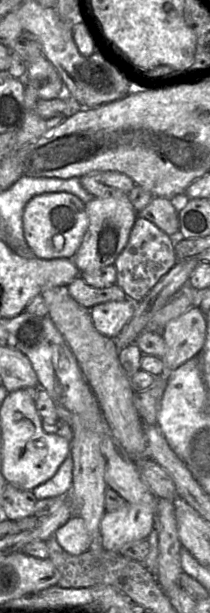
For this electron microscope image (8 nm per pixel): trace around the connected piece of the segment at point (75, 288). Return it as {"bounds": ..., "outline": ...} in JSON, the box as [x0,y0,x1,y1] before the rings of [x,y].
{"bounds":[67,277,128,309],"outline":[[[82,277],[74,279],[67,285],[67,289],[71,297],[87,309],[105,302],[124,301],[128,299],[125,292],[117,283],[106,288],[95,288],[87,284]]]}

